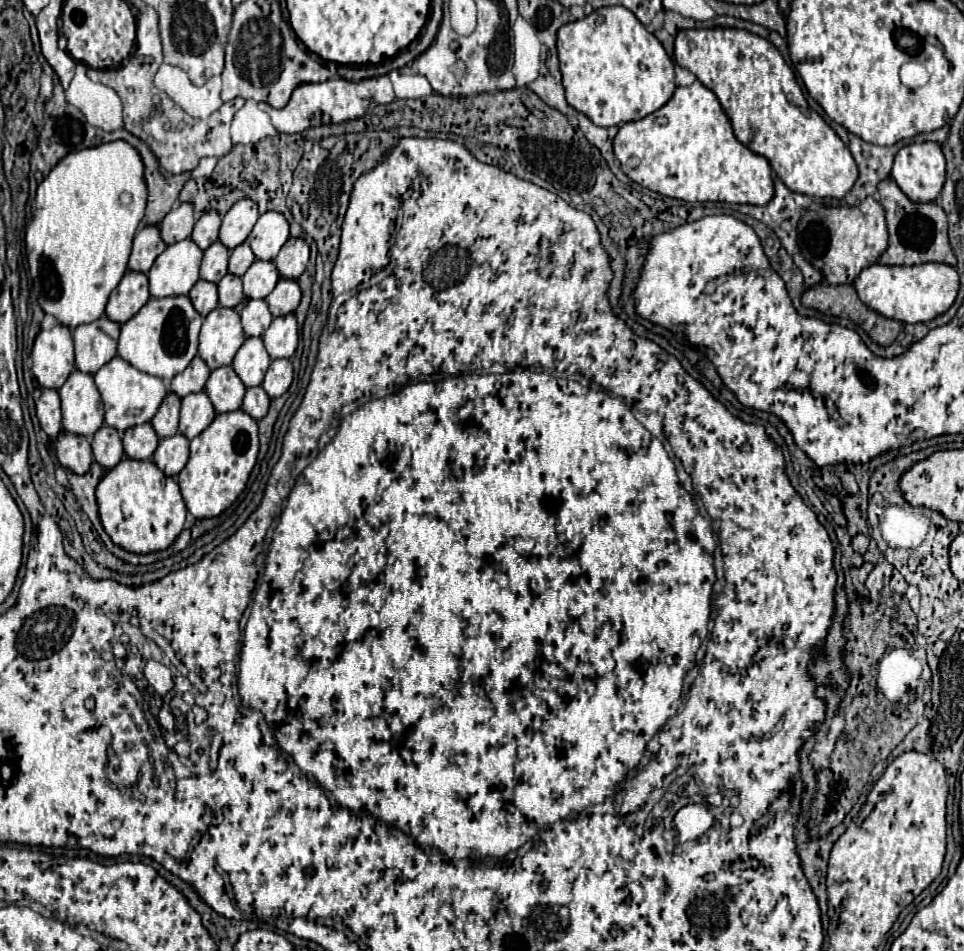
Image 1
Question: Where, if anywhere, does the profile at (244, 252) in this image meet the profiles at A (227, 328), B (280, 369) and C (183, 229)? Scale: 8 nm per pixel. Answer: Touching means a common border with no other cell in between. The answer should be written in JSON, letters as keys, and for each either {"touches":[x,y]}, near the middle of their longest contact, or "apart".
{"A":"apart","B":"apart","C":"apart"}

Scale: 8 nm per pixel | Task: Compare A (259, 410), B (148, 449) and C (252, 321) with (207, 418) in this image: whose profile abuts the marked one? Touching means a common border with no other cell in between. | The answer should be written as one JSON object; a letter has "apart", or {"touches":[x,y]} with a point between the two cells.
{"A":"apart","B":"apart","C":"apart"}

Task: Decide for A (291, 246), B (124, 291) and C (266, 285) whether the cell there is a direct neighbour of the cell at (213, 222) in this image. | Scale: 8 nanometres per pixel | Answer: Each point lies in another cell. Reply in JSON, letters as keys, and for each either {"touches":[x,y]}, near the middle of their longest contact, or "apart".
{"A":"apart","B":"apart","C":"apart"}

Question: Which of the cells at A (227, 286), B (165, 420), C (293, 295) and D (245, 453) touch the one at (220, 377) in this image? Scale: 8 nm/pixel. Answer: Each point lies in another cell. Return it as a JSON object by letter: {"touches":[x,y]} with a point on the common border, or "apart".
{"A":"apart","B":"apart","C":"apart","D":{"touches":[229,412]}}

